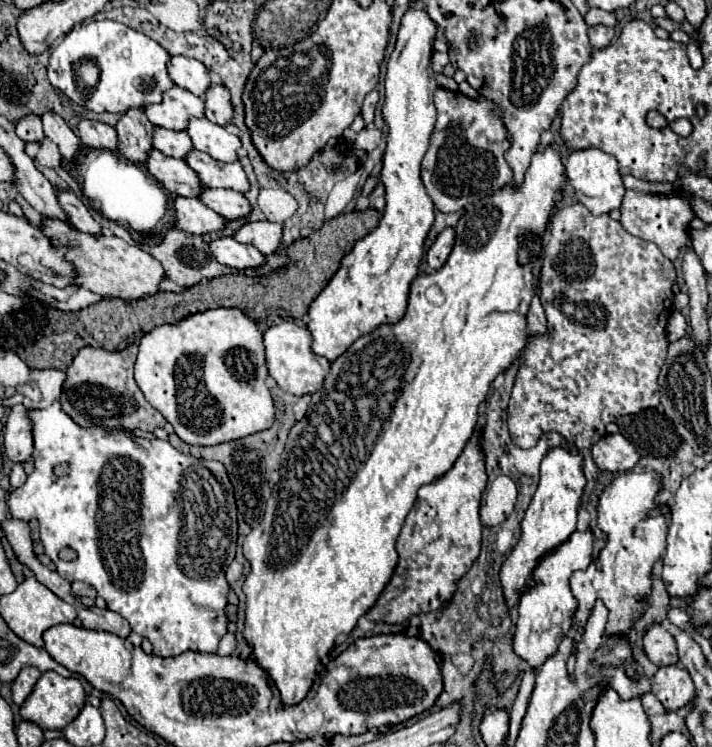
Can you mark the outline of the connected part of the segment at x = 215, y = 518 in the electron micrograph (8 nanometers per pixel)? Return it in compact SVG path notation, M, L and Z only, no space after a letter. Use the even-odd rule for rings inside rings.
M55 399L49 407L45 409L29 409L29 419L33 423L33 439L35 439L35 451L33 451L33 463L35 471L27 477L27 483L19 489L13 489L9 495L9 511L15 519L29 521L37 517L39 527L41 527L41 543L45 547L45 553L49 559L57 565L57 573L63 579L69 581L85 581L97 589L97 593L107 601L107 607L115 613L119 613L135 633L141 637L147 637L153 645L153 653L157 657L177 657L181 653L189 651L199 651L199 653L215 653L219 639L227 633L227 593L229 585L225 581L225 567L229 559L235 557L235 543L237 543L237 507L235 507L235 497L233 497L233 485L229 481L229 475L223 469L223 463L219 461L207 461L199 459L193 455L183 455L177 451L169 441L161 439L139 439L133 433L125 433L123 429L103 429L103 427L91 427L83 429L79 427L63 409L61 401ZM57 463L69 463L69 475L67 477L57 477L53 473L53 467ZM61 547L73 547L77 551L75 561L61 561L57 557Z

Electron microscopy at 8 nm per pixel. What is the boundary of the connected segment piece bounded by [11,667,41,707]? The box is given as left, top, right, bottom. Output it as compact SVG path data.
M23 667L21 673L17 675L17 679L13 681L11 685L11 691L13 691L13 701L21 707L25 703L25 699L31 695L35 683L39 681L41 677L41 671L37 667Z

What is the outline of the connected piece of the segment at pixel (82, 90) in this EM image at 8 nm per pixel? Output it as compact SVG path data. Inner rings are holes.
M87 21L55 43L47 65L47 75L55 89L87 111L123 115L129 109L145 109L153 103L161 103L163 93L175 85L167 71L169 61L171 53L167 49L123 23ZM81 59L91 59L95 65L99 65L99 83L95 87L87 87L77 81L75 67Z

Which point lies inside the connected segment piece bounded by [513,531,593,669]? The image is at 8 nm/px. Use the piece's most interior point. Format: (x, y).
(545, 612)

